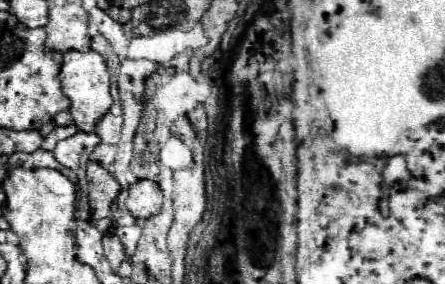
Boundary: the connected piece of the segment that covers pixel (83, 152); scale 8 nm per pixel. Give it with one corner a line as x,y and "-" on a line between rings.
77,132
71,138
61,140
53,154
55,158
69,170
73,170
79,178
79,188
81,192
87,190
87,178
85,178
85,168
89,162
89,154
93,152
93,148
99,144
99,136
95,132

